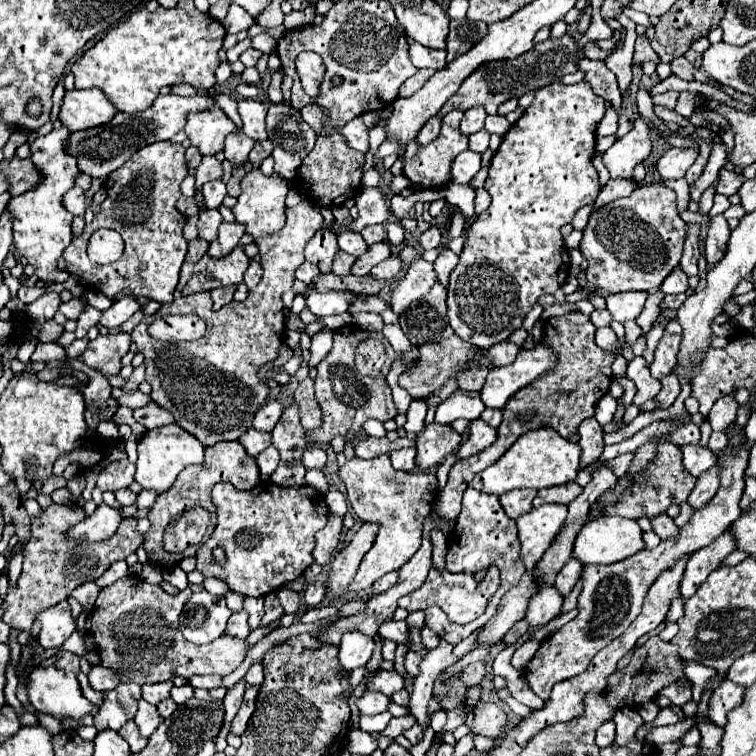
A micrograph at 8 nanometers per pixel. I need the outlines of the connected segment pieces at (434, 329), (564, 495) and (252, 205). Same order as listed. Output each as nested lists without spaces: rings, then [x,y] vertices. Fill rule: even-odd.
[[[434,283],[422,299],[412,303],[404,315],[400,315],[400,325],[404,335],[412,345],[422,345],[424,341],[436,341],[452,335],[446,321],[446,289]]]
[[[566,483],[564,487],[548,487],[540,489],[536,499],[534,499],[534,507],[540,507],[544,503],[562,503],[568,505],[570,501],[574,501],[580,495],[582,487],[578,487],[576,483]]]
[[[250,169],[240,181],[240,187],[242,187],[242,193],[238,195],[236,205],[232,207],[232,213],[238,223],[246,225],[246,233],[258,239],[260,235],[272,235],[280,231],[280,227],[284,227],[284,211],[286,211],[284,199],[286,199],[286,193],[290,191],[288,181],[280,177],[276,171],[272,175],[264,175],[260,169]]]

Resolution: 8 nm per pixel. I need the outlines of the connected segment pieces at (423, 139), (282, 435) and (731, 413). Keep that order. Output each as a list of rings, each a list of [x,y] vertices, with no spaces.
[[[438,113],[438,115],[434,115],[432,119],[428,119],[428,121],[424,123],[424,127],[422,127],[420,133],[418,133],[418,143],[420,143],[420,145],[428,143],[430,139],[434,139],[434,137],[438,135],[438,131],[440,131],[440,121],[442,121],[442,115]]]
[[[298,405],[286,407],[284,415],[276,423],[272,431],[272,445],[280,451],[282,459],[272,475],[272,483],[282,487],[296,487],[304,485],[304,465],[302,465],[302,453],[306,451],[306,431],[300,425],[298,417]]]
[[[728,393],[728,395],[720,397],[714,403],[714,407],[708,415],[708,421],[710,421],[712,429],[714,431],[726,431],[732,425],[732,421],[736,419],[736,409],[738,409],[738,403],[734,399],[734,393]]]

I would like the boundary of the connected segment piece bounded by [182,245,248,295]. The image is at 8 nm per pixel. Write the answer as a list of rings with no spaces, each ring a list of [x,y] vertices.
[[[238,245],[232,253],[224,255],[224,259],[212,259],[204,255],[192,271],[192,279],[184,287],[184,295],[198,293],[198,291],[212,291],[216,287],[226,287],[244,281],[244,267],[248,267],[248,257]]]

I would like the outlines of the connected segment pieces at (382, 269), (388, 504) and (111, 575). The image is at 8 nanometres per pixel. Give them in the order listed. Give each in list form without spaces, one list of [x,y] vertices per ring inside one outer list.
[[[392,255],[392,257],[388,257],[384,263],[372,267],[370,277],[372,277],[372,279],[386,279],[386,281],[390,281],[390,279],[394,279],[402,269],[404,269],[404,263],[400,261],[400,257],[398,257],[398,255]]]
[[[386,453],[374,459],[346,459],[346,463],[338,467],[338,477],[346,485],[346,495],[354,513],[362,521],[380,523],[374,547],[364,555],[354,581],[348,585],[348,591],[364,591],[382,575],[400,569],[418,551],[424,519],[430,515],[430,505],[436,495],[436,475],[422,471],[400,473],[392,469],[390,455]]]
[[[116,561],[116,563],[112,563],[112,565],[108,567],[108,571],[96,581],[96,585],[98,585],[98,587],[108,587],[108,585],[112,585],[114,581],[122,579],[124,575],[128,575],[128,565],[126,565],[126,561]]]

